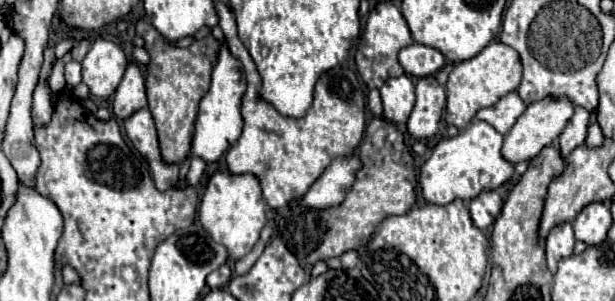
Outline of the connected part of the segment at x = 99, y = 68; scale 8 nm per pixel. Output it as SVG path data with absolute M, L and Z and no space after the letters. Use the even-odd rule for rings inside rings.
M95 39L93 47L81 61L83 83L97 99L107 99L115 93L125 67L127 57L119 45L107 39Z

